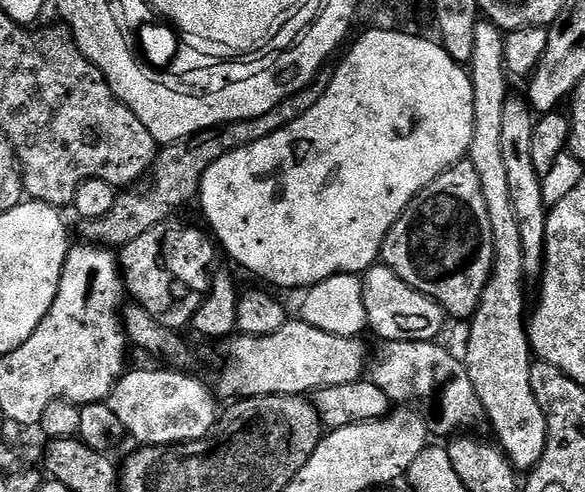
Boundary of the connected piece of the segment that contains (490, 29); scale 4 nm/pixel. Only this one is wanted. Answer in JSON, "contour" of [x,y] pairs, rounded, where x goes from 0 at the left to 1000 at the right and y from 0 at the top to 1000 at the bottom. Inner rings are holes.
{"contour":[[[826,37],[821,39],[819,49],[814,51],[812,59],[809,61],[809,118],[805,120],[802,132],[802,152],[805,157],[805,173],[809,175],[809,289],[802,297],[802,305],[798,307],[798,317],[803,323],[805,335],[809,337],[809,346],[815,346],[815,362],[822,362],[822,394],[829,394],[829,419],[836,427],[836,451],[839,453],[839,465],[843,467],[843,508],[846,510],[846,530],[843,533],[843,549],[839,553],[839,563],[836,565],[836,573],[829,581],[829,589],[822,598],[822,614],[819,616],[819,626],[812,632],[812,640],[803,644],[802,661],[805,659],[805,677],[798,683],[798,724],[795,722],[795,738],[798,742],[798,758],[802,760],[802,768],[809,776],[809,793],[815,793],[815,809],[822,809],[822,817],[826,819],[826,835],[829,839],[831,852],[836,856],[839,854],[839,862],[846,868],[846,886],[844,892],[850,896],[851,909],[860,913],[860,921],[867,925],[868,935],[872,935],[874,943],[884,953],[889,961],[899,963],[908,957],[908,953],[918,947],[918,939],[926,931],[932,919],[932,907],[935,904],[935,860],[932,858],[932,841],[925,833],[925,825],[918,817],[918,809],[911,801],[911,785],[908,783],[908,742],[911,738],[911,717],[908,713],[908,693],[901,687],[901,659],[897,657],[897,634],[894,642],[894,577],[897,579],[897,563],[894,559],[894,518],[891,516],[891,508],[887,506],[887,478],[884,476],[884,467],[880,465],[880,437],[877,435],[877,427],[874,425],[874,404],[870,402],[870,394],[867,392],[867,372],[863,370],[863,329],[856,321],[856,238],[863,234],[863,207],[867,205],[867,197],[870,193],[870,181],[867,181],[867,163],[870,165],[870,148],[867,144],[867,136],[862,134],[863,126],[863,93],[860,91],[863,79],[863,65],[862,59],[851,57],[850,51],[841,49],[838,41]]]}

